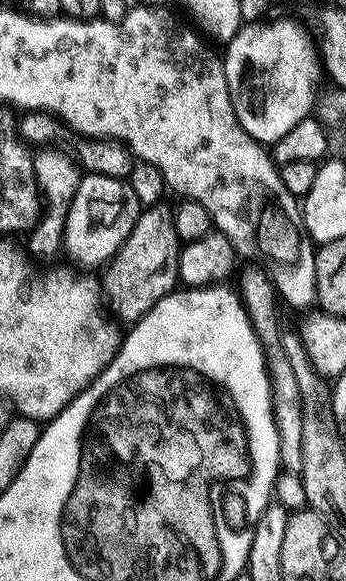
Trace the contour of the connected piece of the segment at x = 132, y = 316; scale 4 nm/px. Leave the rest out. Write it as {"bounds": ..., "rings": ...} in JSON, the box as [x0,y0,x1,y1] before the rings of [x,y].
{"bounds":[100,223,179,325],"rings":[[[164,223],[162,229],[156,233],[152,231],[152,237],[144,237],[144,249],[142,253],[120,253],[114,255],[109,263],[105,264],[104,272],[106,276],[101,276],[100,291],[110,302],[110,307],[129,325],[137,324],[139,321],[147,318],[150,311],[164,296],[169,295],[171,291],[179,286],[178,269],[172,269],[172,247],[168,249],[166,245],[172,243],[172,237],[178,237],[177,233],[172,233],[174,225]]]}

